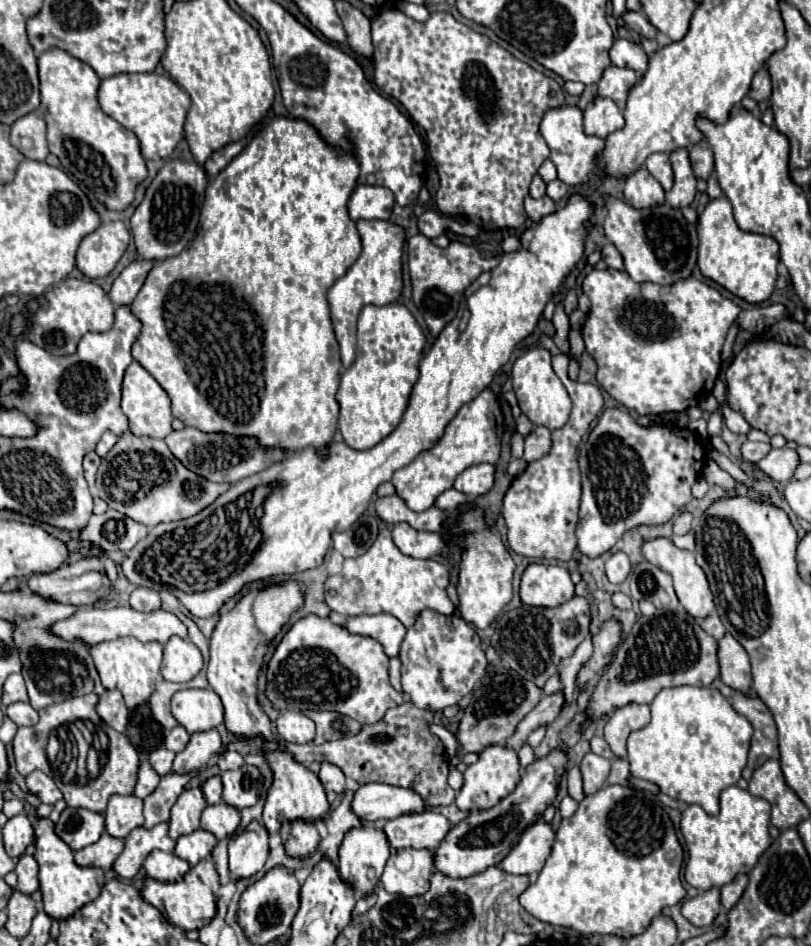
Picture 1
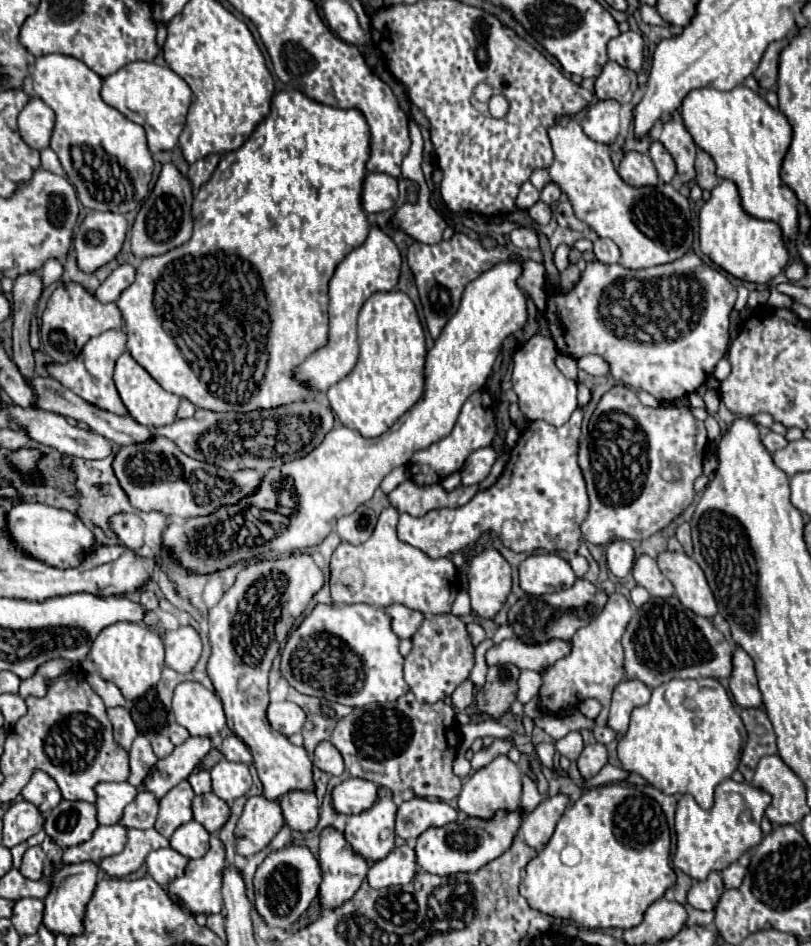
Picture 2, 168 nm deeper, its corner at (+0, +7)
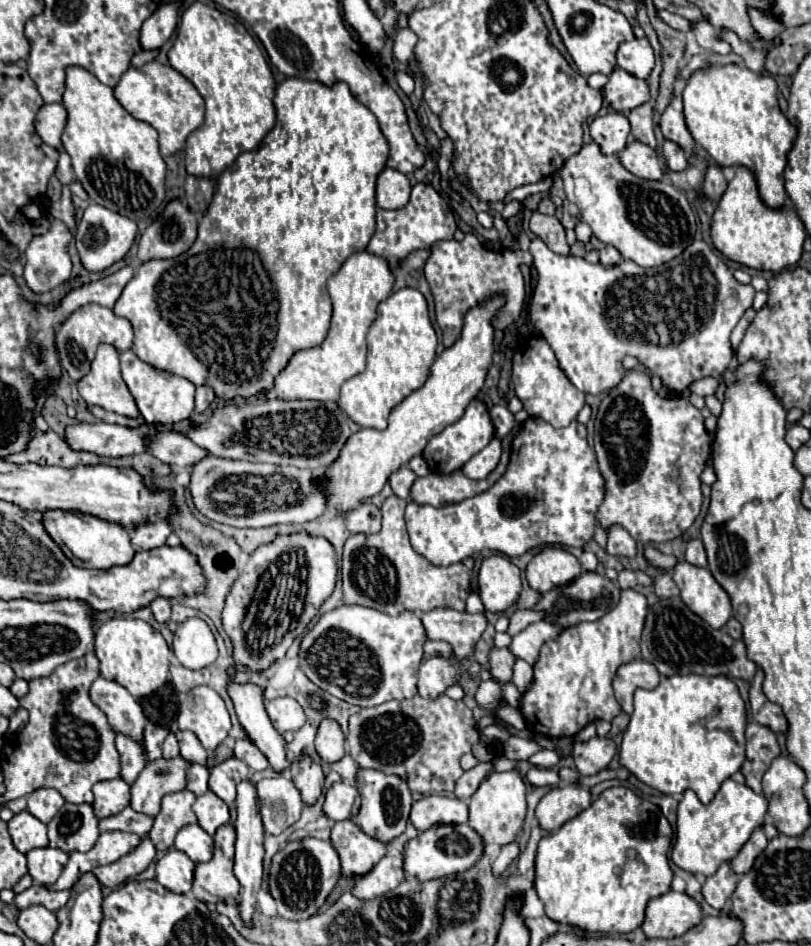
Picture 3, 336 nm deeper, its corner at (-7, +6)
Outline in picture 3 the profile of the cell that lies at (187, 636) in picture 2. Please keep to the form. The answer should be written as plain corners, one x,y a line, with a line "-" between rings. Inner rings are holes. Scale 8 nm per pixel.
191,617
175,631
173,653
187,669
203,669
217,657
215,635
203,619

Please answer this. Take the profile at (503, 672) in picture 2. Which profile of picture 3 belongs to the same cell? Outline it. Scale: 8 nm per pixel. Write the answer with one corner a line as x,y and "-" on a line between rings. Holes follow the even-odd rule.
491,647
489,649
489,669
499,681
511,681
513,663
515,663
515,657
509,651
509,647
503,647
503,649

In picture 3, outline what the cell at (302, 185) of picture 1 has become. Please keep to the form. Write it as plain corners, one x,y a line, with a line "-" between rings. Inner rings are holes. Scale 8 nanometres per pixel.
287,77
283,79
275,89
275,109
277,109
277,123
275,127
265,135
265,139
259,143
257,149
245,151
237,157
235,163
231,163
221,175
217,183
217,191
213,197
213,203
209,205
207,213
199,217
199,235
189,251
175,259
153,259
143,263
133,279
125,285
121,297
117,299
113,313
119,317
125,317
131,321
135,331
133,349
135,355
157,367
171,371
175,375
181,375
189,379
195,385
211,385
215,389
215,395
219,399
231,399
235,395
241,397
253,397
261,391
269,389
273,385
275,375
287,365
291,355
299,349
309,349
319,345
329,329
331,321
331,299
327,295
327,279
339,271
343,261
351,257
353,253
363,251
369,243
369,239
375,233
375,181
377,175
385,169
387,157
389,157
389,145
379,129
379,123
375,115
359,103
347,83
337,81
331,87
319,81
307,81
299,77

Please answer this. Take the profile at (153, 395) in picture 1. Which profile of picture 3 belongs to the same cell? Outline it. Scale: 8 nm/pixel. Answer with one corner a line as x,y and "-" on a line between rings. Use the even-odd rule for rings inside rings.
131,349
121,353
121,373
123,373
123,381
127,383
145,421
149,421
149,423
179,423
195,411
195,405
193,405
195,385
191,381
187,381
185,377
179,377
179,375
167,373
163,369
151,367
149,363
141,361

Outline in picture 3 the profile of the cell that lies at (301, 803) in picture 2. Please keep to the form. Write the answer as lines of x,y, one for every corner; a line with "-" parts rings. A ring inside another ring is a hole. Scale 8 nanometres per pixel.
303,753
291,761
289,771
291,771
291,777
293,777
297,789
301,791
303,803
313,805
317,801
317,797
323,793
325,775
323,775
321,765

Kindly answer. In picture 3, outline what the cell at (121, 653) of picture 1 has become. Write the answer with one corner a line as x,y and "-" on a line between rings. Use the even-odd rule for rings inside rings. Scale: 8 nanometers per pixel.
116,616
101,623
95,631
95,653
101,663
101,675
125,687
133,697
147,697
167,683
172,651
163,635
141,619

